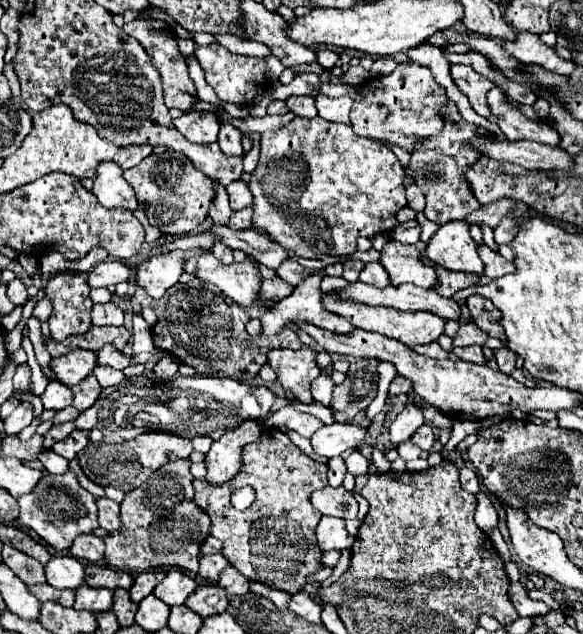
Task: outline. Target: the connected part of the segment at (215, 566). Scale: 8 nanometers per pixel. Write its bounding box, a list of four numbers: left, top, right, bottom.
[198,554,228,582]

